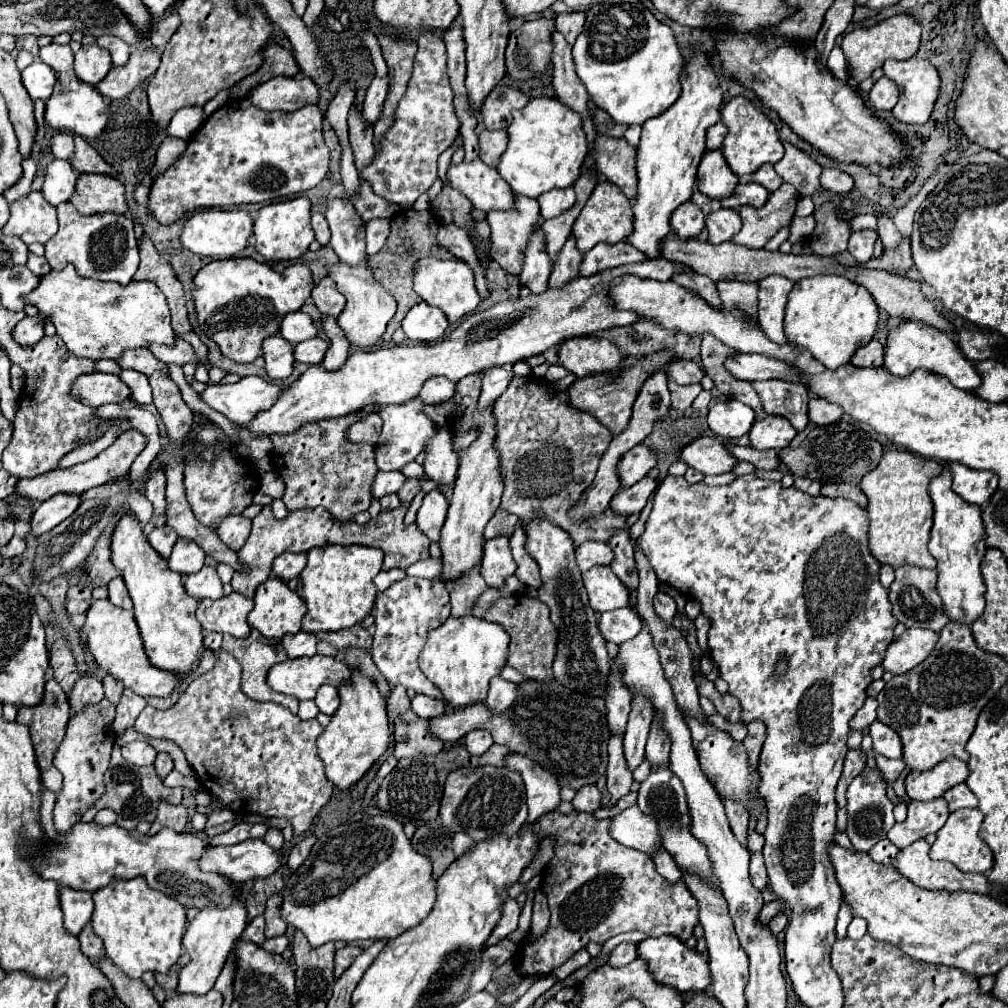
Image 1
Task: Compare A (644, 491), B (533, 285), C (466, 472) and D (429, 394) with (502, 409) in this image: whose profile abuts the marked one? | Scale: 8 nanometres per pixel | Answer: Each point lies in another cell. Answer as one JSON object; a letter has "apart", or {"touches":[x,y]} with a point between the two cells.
{"A":{"touches":[616,513]},"B":"apart","C":{"touches":[498,457]},"D":"apart"}

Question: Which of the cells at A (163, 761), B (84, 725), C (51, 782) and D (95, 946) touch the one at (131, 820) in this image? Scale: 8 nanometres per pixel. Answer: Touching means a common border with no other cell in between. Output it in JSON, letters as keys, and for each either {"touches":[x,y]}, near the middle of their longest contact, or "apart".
{"A":{"touches":[157,773]},"B":{"touches":[103,781]},"C":"apart","D":"apart"}

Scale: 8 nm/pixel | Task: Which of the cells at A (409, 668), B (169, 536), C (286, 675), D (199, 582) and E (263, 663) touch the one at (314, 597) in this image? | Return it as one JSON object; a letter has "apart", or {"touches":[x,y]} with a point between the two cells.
{"A":{"touches":[374,599]},"B":"apart","C":"apart","D":"apart","E":"apart"}

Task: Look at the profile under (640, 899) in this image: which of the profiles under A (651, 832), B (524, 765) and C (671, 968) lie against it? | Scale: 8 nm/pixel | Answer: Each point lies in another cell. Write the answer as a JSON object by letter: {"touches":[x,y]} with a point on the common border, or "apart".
{"A":{"touches":[621,843]},"B":{"touches":[543,815]},"C":{"touches":[669,934]}}

